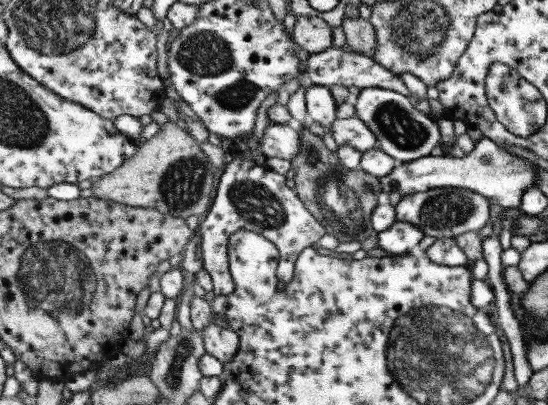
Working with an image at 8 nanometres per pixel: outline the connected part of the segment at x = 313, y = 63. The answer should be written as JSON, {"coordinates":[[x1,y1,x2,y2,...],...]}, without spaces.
{"coordinates":[[333,47,326,50,324,53,310,54,306,60,307,69,305,75,311,79,313,85,346,85,347,87,367,89,369,87,380,87,381,89,391,89,397,91,397,93,405,94,413,103,413,106,417,107,417,110,427,114,429,118,431,116,431,103,428,98,417,100,411,91,407,89,407,85,403,83,403,79,396,73,393,73,390,69,387,69,384,65,381,65,377,60,373,59,373,56,367,54,361,54,358,52,343,51,339,47]]}

